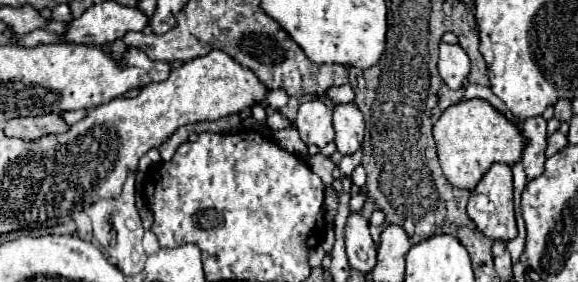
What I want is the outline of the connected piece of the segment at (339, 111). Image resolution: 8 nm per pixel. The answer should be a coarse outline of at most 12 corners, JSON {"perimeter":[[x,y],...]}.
{"perimeter":[[355,103],[335,107],[341,155],[361,149],[365,121]]}

